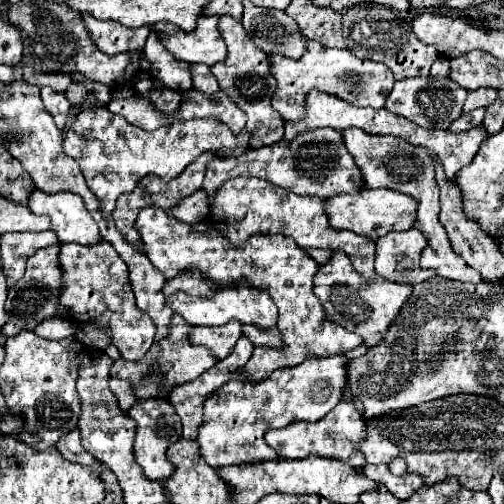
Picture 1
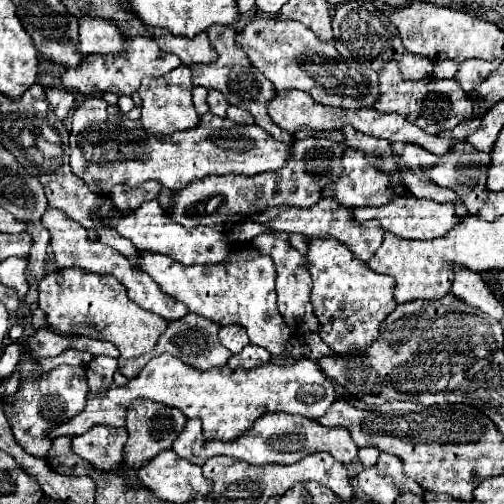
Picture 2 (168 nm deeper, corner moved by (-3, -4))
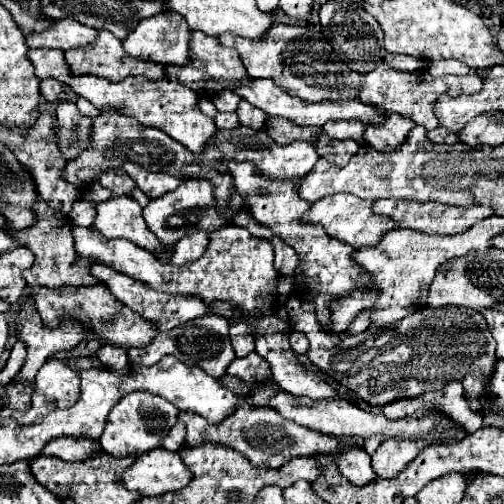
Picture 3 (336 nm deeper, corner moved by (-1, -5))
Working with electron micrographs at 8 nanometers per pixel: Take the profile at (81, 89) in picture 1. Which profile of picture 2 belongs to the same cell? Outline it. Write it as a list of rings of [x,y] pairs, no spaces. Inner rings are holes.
[[[133,37],[129,41],[129,51],[125,55],[91,55],[81,67],[69,67],[63,73],[63,87],[75,93],[91,95],[95,91],[99,93],[111,92],[118,97],[123,95],[130,96],[133,91],[139,89],[139,83],[143,77],[161,77],[173,69],[177,69],[181,61],[177,55],[163,53],[157,43],[153,43],[151,37]]]

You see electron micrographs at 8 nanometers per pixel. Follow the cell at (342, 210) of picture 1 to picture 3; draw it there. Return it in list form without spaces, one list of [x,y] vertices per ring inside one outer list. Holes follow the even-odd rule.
[[[377,200],[373,212],[379,212],[387,218],[391,218],[397,228],[411,228],[421,234],[439,234],[439,236],[451,236],[451,234],[461,234],[467,232],[475,222],[491,216],[491,208],[487,206],[445,206],[439,202],[411,202],[411,200]]]

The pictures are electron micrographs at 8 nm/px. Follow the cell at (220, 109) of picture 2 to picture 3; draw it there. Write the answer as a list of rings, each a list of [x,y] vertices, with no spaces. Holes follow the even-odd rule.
[[[217,112],[215,124],[217,124],[217,128],[235,128],[235,126],[239,126],[239,120],[237,120],[235,112]]]

